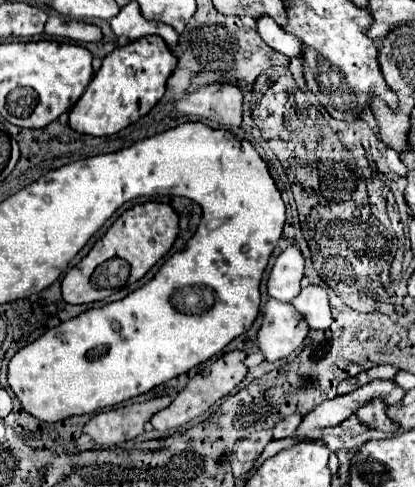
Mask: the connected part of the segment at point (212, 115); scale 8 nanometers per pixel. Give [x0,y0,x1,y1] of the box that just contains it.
[176,84,242,126]

